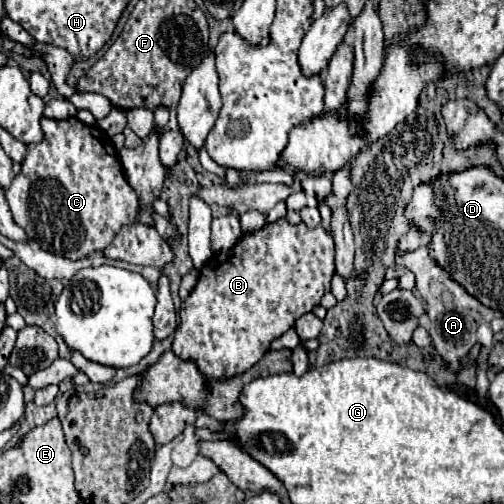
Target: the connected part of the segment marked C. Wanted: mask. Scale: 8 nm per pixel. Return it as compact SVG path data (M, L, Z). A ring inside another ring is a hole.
M41 118L45 140L27 148L21 174L7 190L7 204L17 226L57 256L81 260L91 252L105 250L125 224L135 222L137 196L127 184L111 138L77 118Z

